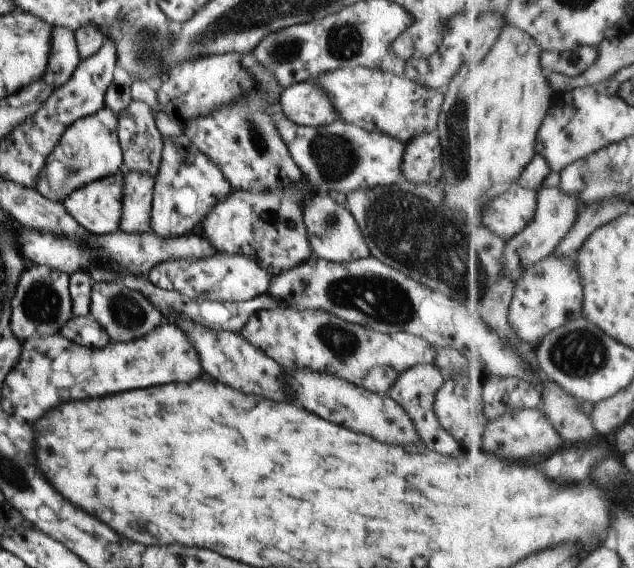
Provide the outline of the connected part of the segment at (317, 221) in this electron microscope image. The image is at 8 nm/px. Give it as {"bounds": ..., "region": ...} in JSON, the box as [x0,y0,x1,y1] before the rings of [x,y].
{"bounds":[302,193,370,263],"region":[[[328,193],[316,194],[302,210],[313,255],[329,262],[346,263],[370,256],[363,233],[347,205],[337,204]]]}

